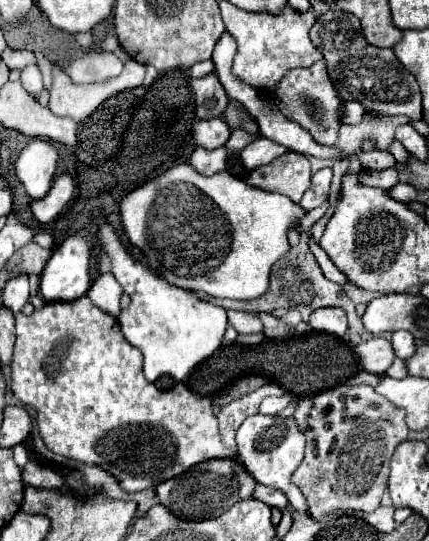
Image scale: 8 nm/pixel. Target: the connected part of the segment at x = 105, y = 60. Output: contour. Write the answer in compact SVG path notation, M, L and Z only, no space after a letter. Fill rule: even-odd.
M97 51L73 59L63 71L67 71L73 83L101 83L117 77L123 71L123 63L109 51Z

